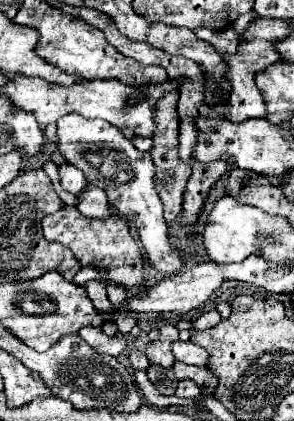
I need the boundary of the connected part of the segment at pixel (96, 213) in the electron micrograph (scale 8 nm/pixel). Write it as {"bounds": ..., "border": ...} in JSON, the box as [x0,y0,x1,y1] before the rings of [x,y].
{"bounds":[77,185,109,219],"border":[[[89,185],[89,189],[85,193],[79,193],[79,203],[77,209],[85,215],[85,217],[95,217],[95,219],[103,219],[109,217],[109,207],[107,207],[107,195],[103,195],[103,191],[99,191],[99,187]]]}

